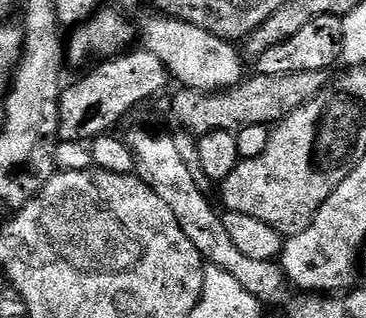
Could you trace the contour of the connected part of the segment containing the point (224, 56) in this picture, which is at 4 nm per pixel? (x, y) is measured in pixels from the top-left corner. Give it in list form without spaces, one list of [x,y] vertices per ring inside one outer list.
[[[156,16],[147,18],[139,25],[139,37],[145,40],[142,41],[144,48],[149,49],[151,55],[163,59],[178,86],[215,93],[218,89],[238,85],[246,76],[245,65],[241,62],[242,50],[234,42],[219,39],[213,33],[203,31],[203,27],[195,27],[178,17]]]

